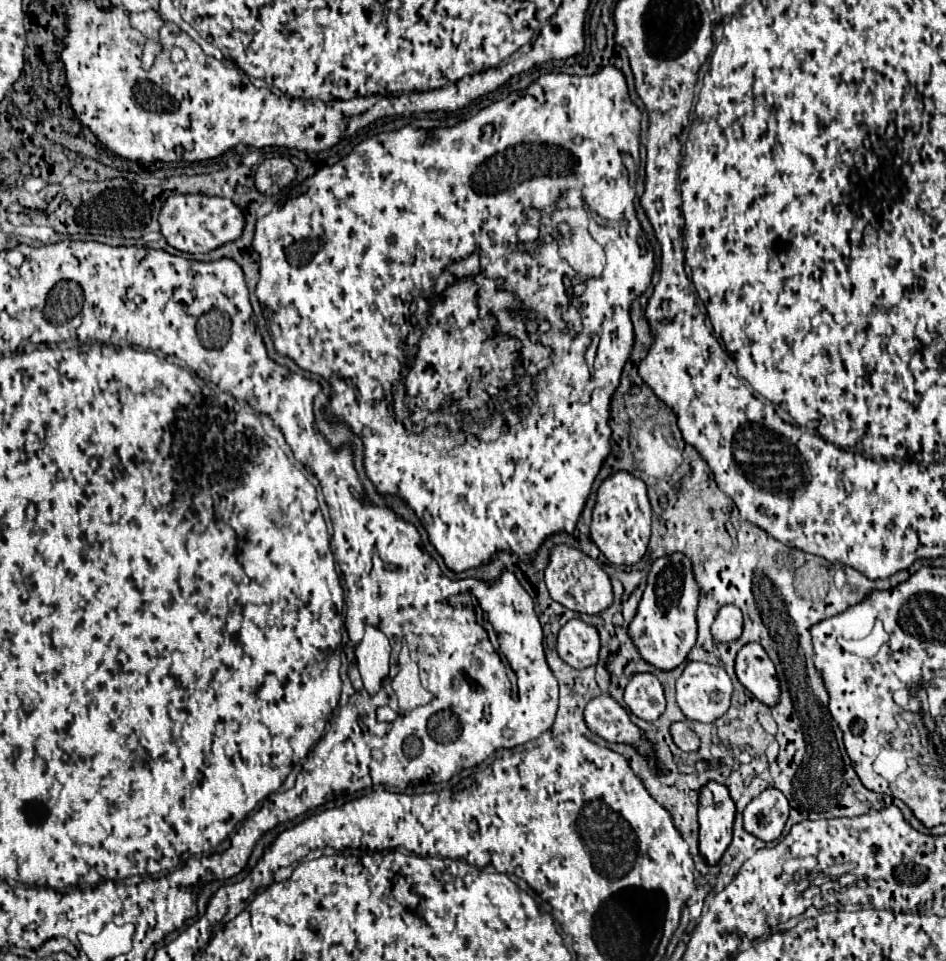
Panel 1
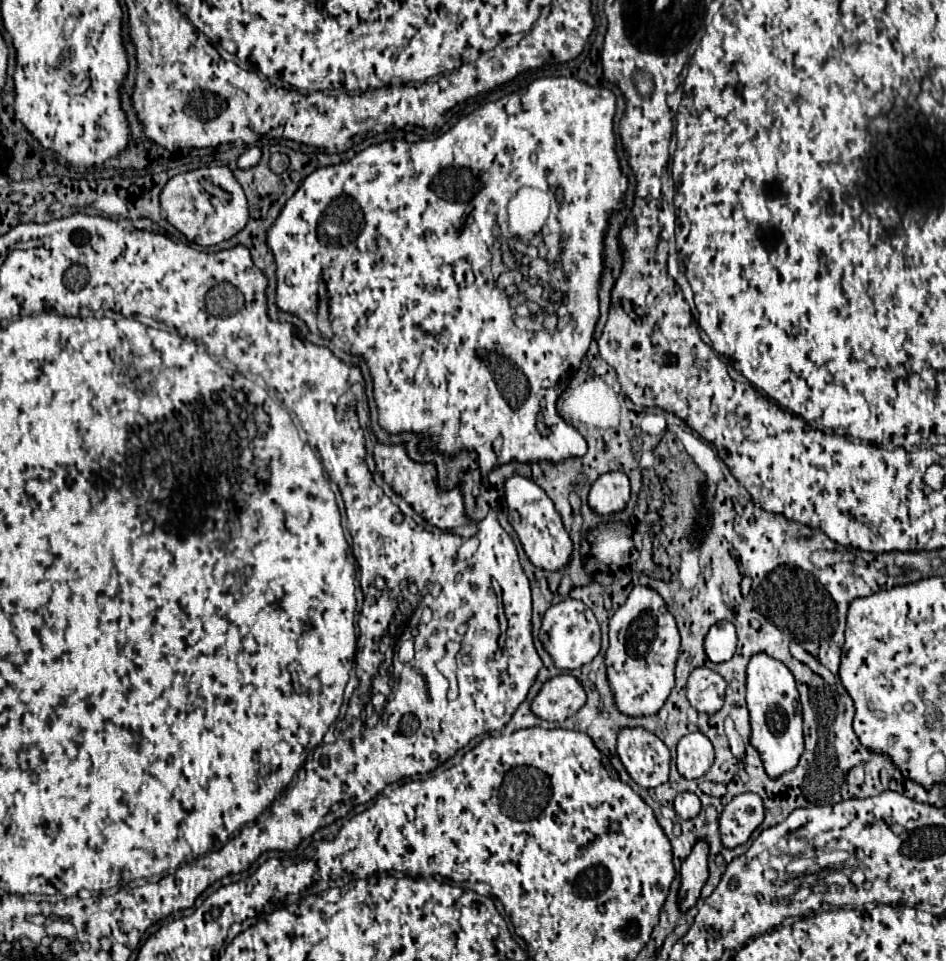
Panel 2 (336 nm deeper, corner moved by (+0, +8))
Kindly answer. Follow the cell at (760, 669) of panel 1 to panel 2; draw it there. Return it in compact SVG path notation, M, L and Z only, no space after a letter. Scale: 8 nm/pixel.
M755 654L747 666L747 708L751 722L749 744L759 750L763 758L763 768L769 778L779 778L793 770L803 754L803 730L801 730L801 710L799 692L795 688L793 674L789 668L773 660L767 654Z

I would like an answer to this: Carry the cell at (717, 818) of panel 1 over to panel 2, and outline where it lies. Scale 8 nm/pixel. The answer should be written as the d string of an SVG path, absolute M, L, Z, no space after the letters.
M697 842L693 852L687 856L687 860L681 866L681 888L679 888L679 910L687 912L695 906L699 892L703 884L707 882L709 870L707 870L707 858L709 850L705 842Z

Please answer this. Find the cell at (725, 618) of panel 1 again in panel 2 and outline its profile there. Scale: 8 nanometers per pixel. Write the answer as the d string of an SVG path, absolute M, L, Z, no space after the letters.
M717 622L705 636L705 654L713 664L733 658L737 646L735 626L731 622Z

